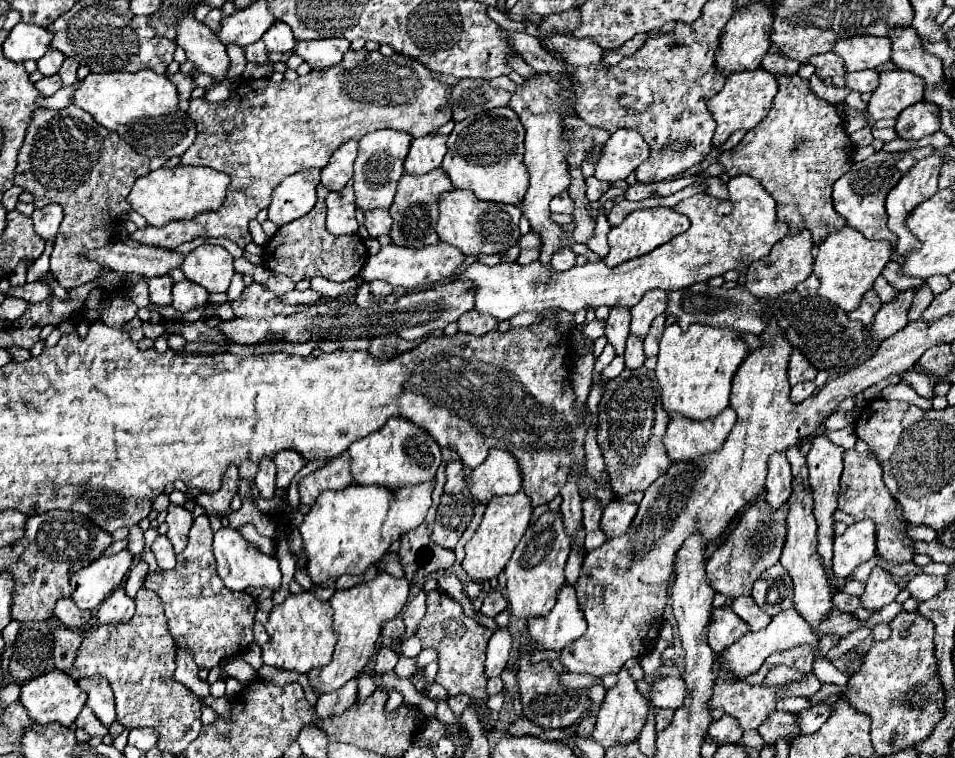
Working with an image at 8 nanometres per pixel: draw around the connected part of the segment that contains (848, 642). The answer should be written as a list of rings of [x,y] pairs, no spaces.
[[[864,626],[841,638],[839,643],[827,653],[826,659],[831,662],[837,660],[851,649],[857,647],[871,632],[871,627]]]

